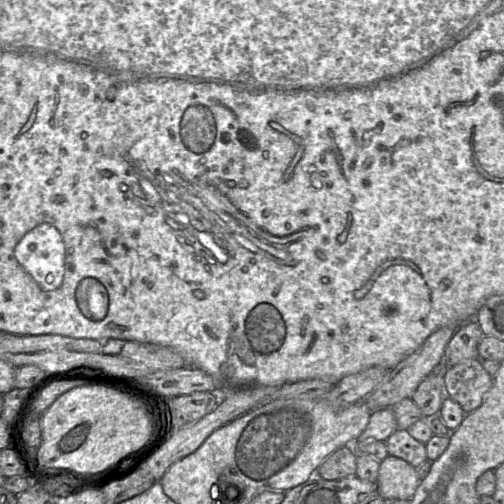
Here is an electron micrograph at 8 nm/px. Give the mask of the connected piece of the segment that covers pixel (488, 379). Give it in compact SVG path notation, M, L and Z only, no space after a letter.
M478 358L447 367L443 379L446 396L456 402L466 414L473 412L481 405L484 395L493 385L493 378L484 370Z

